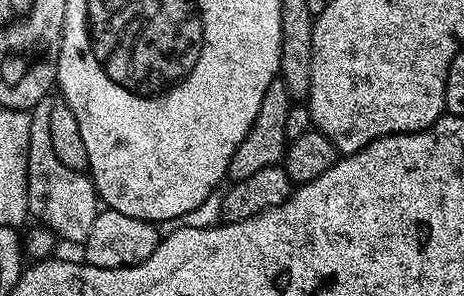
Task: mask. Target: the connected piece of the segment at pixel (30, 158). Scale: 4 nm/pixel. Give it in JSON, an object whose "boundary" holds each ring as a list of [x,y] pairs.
{"boundary":[[[52,97],[39,100],[29,114],[31,136],[27,144],[27,204],[30,215],[38,218],[42,227],[53,231],[58,239],[66,238],[69,242],[83,244],[95,216],[99,212],[97,189],[88,173],[67,168],[67,164],[55,156],[55,147],[51,145],[51,111],[55,108]]]}

